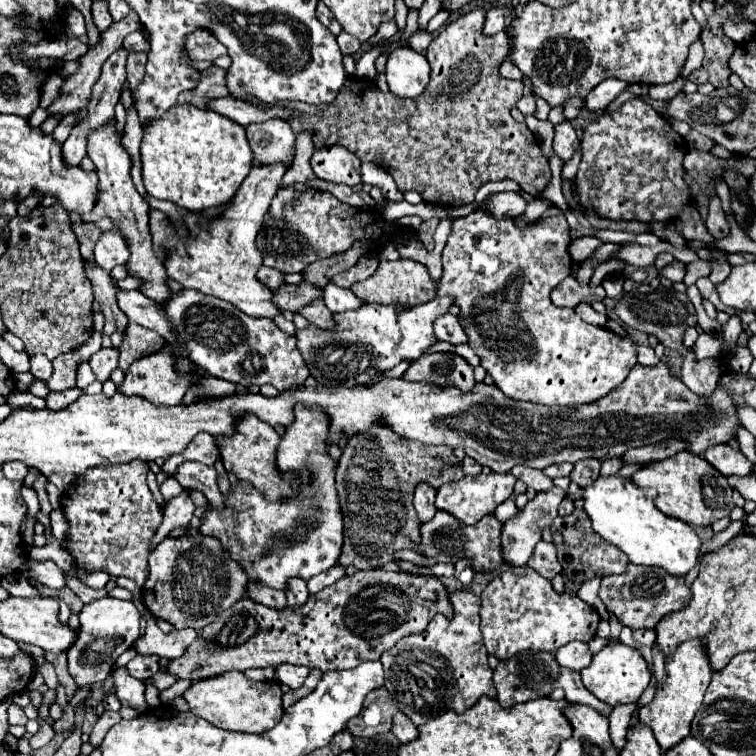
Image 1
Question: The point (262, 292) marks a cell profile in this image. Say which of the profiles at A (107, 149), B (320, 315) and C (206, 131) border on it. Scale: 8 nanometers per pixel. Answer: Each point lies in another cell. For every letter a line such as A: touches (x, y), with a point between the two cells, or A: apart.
A: touches (165, 270)
B: apart
C: touches (239, 186)

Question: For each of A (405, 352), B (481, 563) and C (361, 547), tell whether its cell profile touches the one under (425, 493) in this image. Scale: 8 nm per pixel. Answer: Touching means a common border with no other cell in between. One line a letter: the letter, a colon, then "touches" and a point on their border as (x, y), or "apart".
A: apart
B: touches (431, 519)
C: touches (413, 495)

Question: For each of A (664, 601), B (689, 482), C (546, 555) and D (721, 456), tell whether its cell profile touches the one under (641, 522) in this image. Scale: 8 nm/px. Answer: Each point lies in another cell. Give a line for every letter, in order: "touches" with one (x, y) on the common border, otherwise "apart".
A: touches (657, 566)
B: touches (655, 503)
C: apart
D: apart

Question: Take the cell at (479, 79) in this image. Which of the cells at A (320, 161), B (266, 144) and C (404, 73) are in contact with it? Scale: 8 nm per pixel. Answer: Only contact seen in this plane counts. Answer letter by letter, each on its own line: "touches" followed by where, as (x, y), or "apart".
A: touches (341, 146)
B: touches (292, 128)
C: touches (426, 86)

